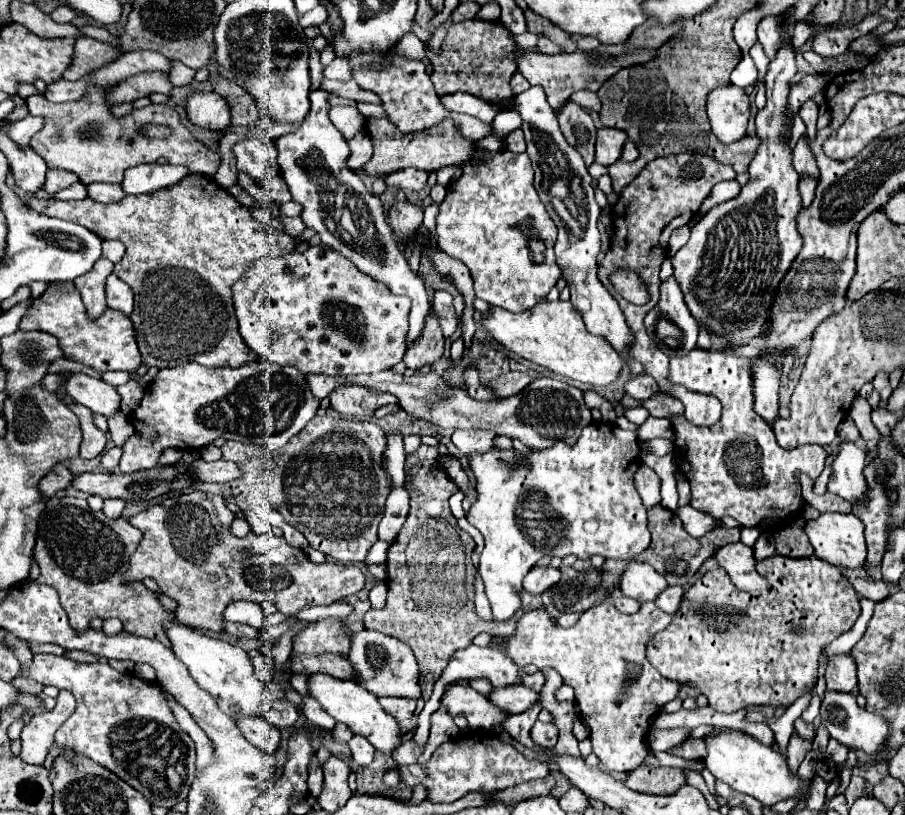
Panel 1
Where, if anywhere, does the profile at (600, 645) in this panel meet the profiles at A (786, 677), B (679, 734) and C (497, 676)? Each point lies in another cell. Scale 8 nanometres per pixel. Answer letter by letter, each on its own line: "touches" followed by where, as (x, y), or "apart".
A: touches (651, 663)
B: touches (647, 738)
C: touches (511, 656)

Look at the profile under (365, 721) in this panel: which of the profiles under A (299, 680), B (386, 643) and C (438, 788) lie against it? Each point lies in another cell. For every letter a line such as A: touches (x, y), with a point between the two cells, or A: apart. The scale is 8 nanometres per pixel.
A: touches (308, 687)
B: touches (365, 688)
C: apart

